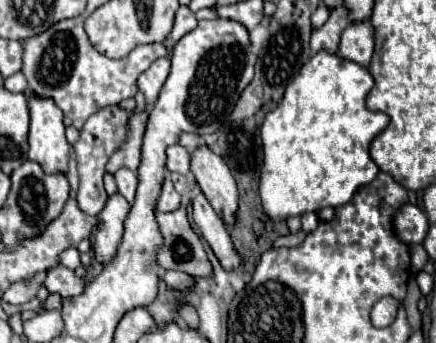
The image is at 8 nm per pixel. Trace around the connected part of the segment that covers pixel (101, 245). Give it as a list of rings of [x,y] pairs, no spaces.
[[[114,192],[104,210],[98,214],[98,228],[94,234],[94,254],[96,262],[106,264],[114,258],[118,244],[122,242],[124,236],[124,220],[130,212],[130,204],[120,196],[120,192]]]

